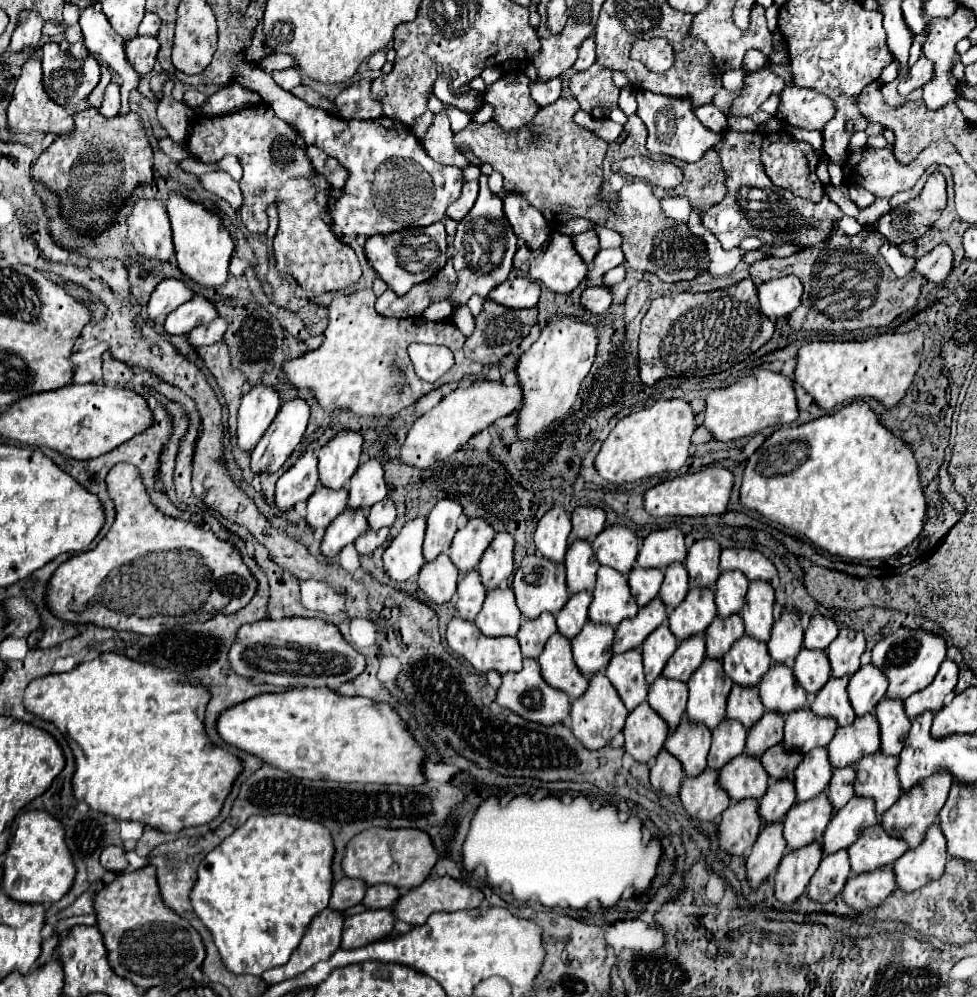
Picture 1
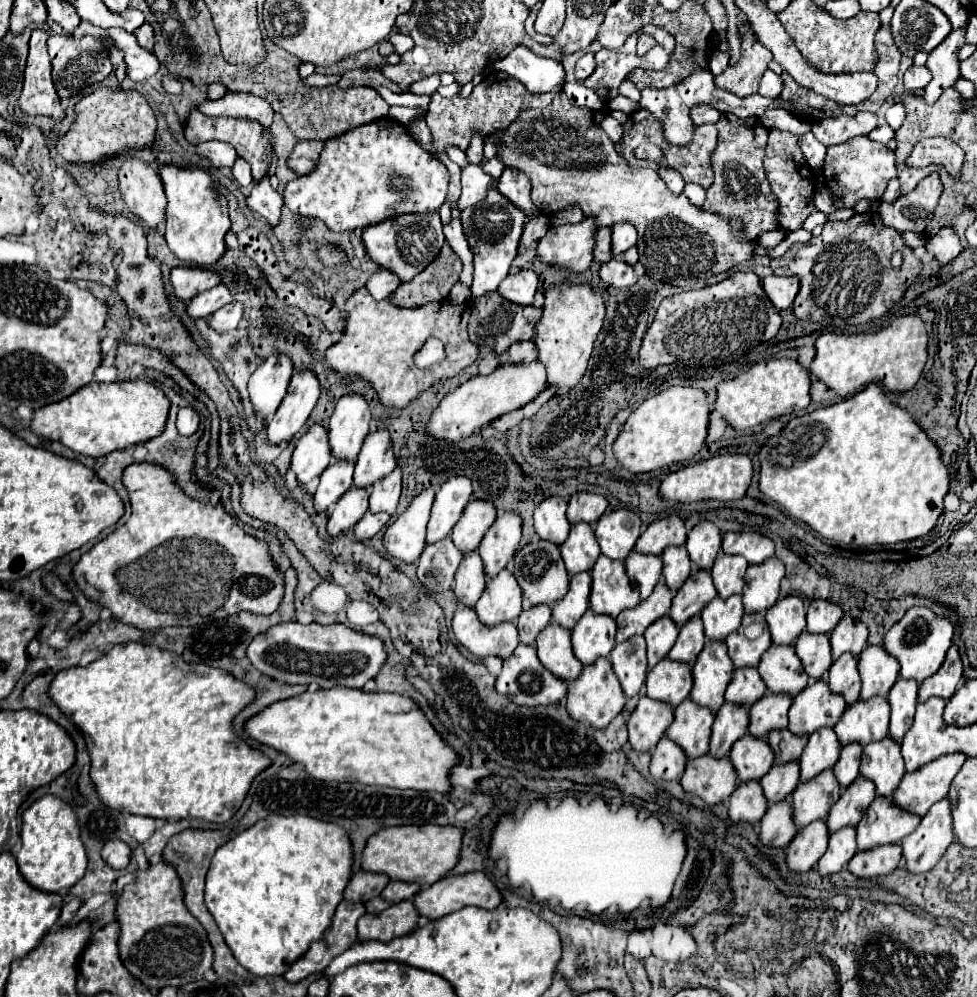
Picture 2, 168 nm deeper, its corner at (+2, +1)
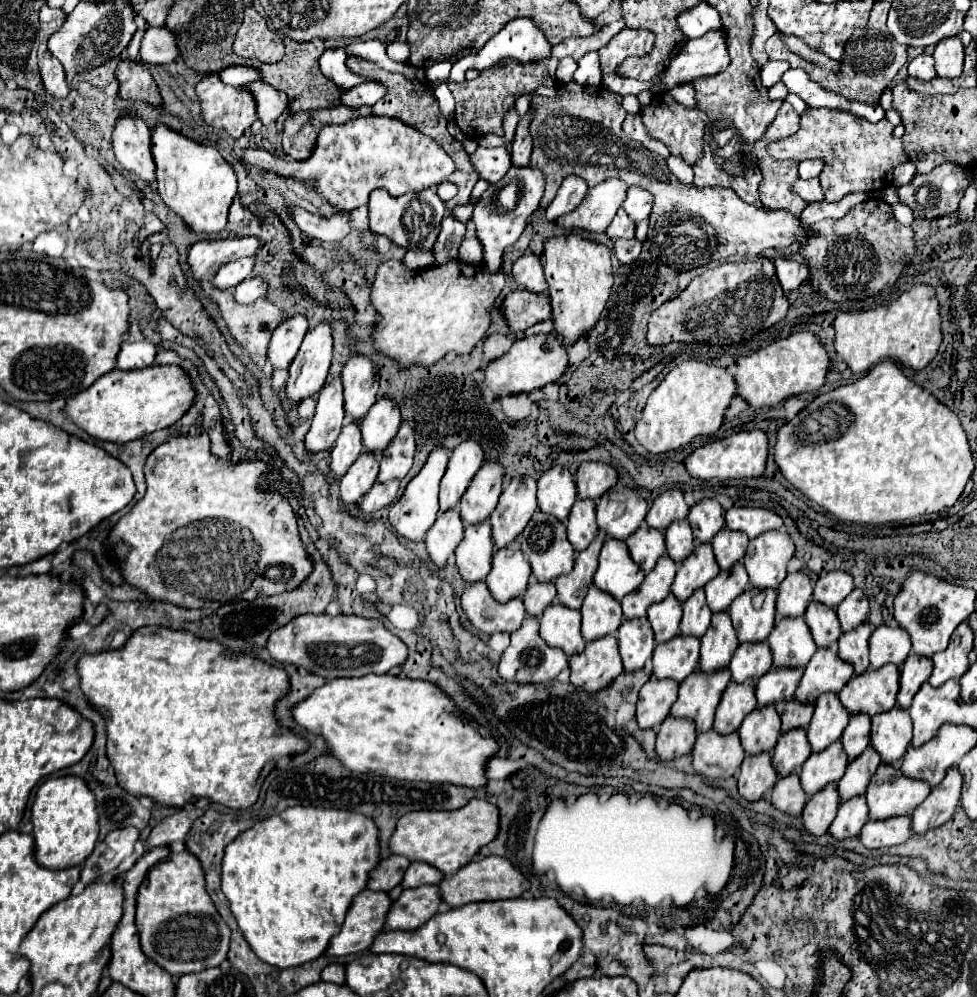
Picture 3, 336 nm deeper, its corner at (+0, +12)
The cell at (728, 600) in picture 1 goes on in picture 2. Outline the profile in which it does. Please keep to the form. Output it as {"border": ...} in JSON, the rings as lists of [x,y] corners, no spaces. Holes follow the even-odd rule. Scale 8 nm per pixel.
{"border":[[[727,553],[717,555],[717,561],[711,567],[711,575],[719,597],[727,599],[729,595],[739,595],[743,591],[743,575],[747,565],[749,563],[745,561],[745,557],[729,557]]]}

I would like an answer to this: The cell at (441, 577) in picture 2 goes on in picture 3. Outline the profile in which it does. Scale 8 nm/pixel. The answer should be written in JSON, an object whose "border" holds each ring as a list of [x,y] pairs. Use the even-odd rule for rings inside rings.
{"border":[[[457,510],[439,514],[439,518],[435,520],[435,524],[429,528],[429,532],[425,536],[429,560],[437,568],[443,568],[449,562],[449,558],[455,554],[457,546],[463,540],[463,532],[465,532],[465,528],[463,528],[463,522],[461,522]]]}

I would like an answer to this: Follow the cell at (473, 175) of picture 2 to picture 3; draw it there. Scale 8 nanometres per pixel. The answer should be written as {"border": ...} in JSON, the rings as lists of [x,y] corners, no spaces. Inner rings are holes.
{"border":[[[477,148],[469,158],[479,178],[489,184],[497,184],[511,168],[511,156],[507,148]]]}

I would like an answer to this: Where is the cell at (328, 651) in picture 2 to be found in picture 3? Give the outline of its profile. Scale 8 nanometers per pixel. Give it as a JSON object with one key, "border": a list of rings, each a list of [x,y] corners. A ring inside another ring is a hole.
{"border":[[[301,614],[271,632],[267,652],[281,664],[293,664],[319,674],[327,680],[339,676],[367,676],[385,674],[387,670],[403,664],[407,646],[393,636],[381,620],[361,616],[327,616],[327,614]]]}

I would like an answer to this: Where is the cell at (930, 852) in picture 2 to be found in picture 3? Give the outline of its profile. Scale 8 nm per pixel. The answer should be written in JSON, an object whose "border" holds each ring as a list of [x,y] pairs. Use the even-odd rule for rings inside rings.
{"border":[[[951,768],[943,782],[931,790],[923,806],[915,810],[911,818],[911,828],[915,834],[925,834],[949,822],[961,800],[961,774],[957,768]]]}

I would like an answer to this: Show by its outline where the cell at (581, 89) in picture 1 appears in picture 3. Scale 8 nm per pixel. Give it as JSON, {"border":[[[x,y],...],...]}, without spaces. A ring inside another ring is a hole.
{"border":[[[623,28],[599,50],[601,72],[615,74],[625,58],[647,56],[653,50],[653,46],[655,46],[655,34],[651,30]]]}

